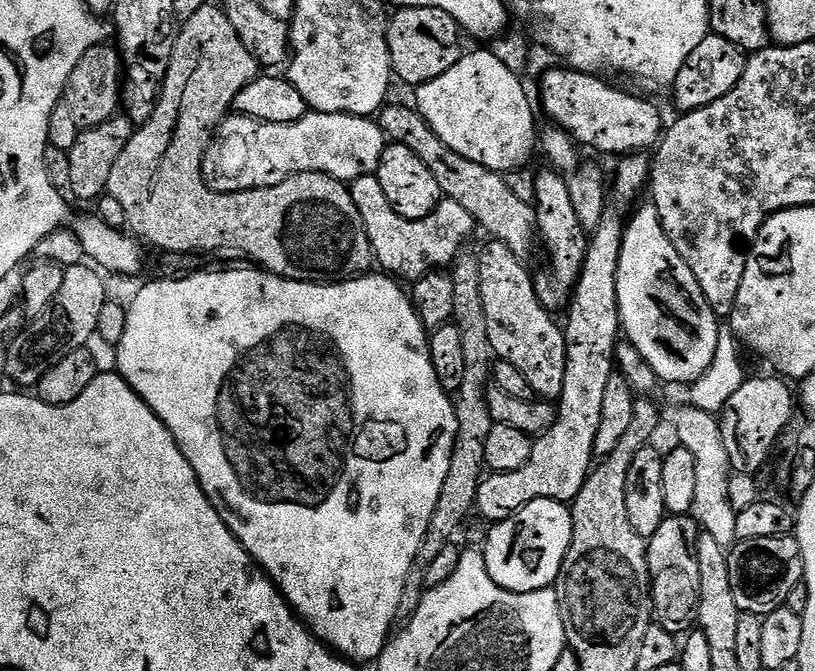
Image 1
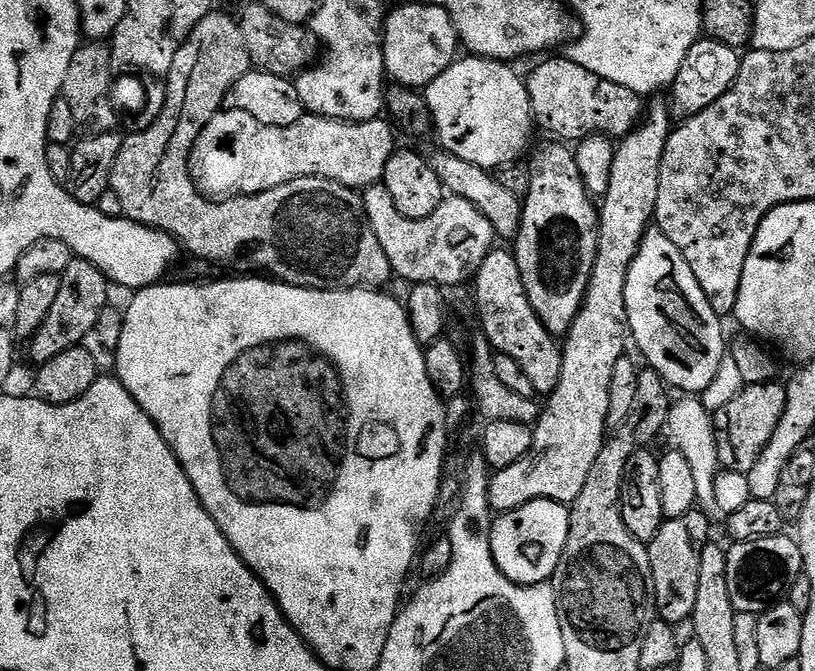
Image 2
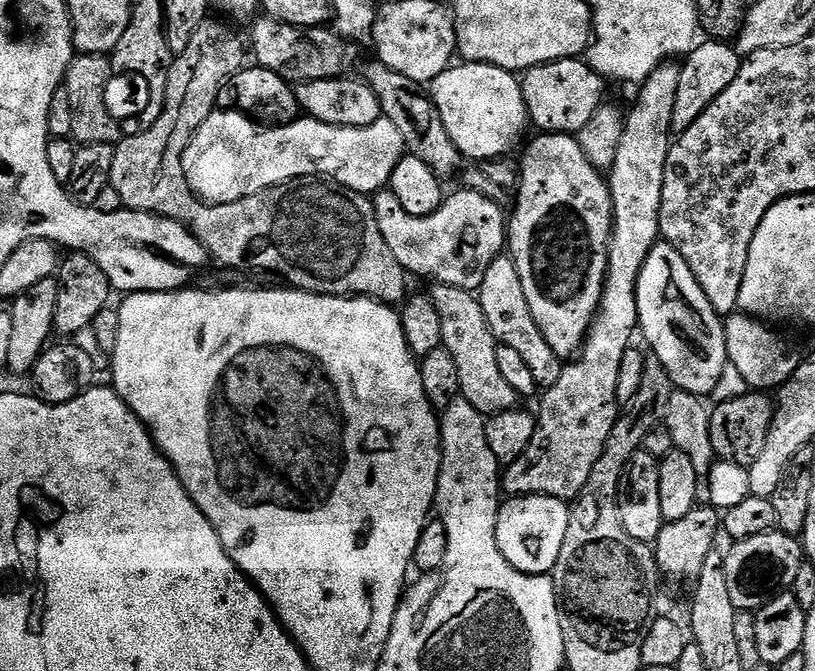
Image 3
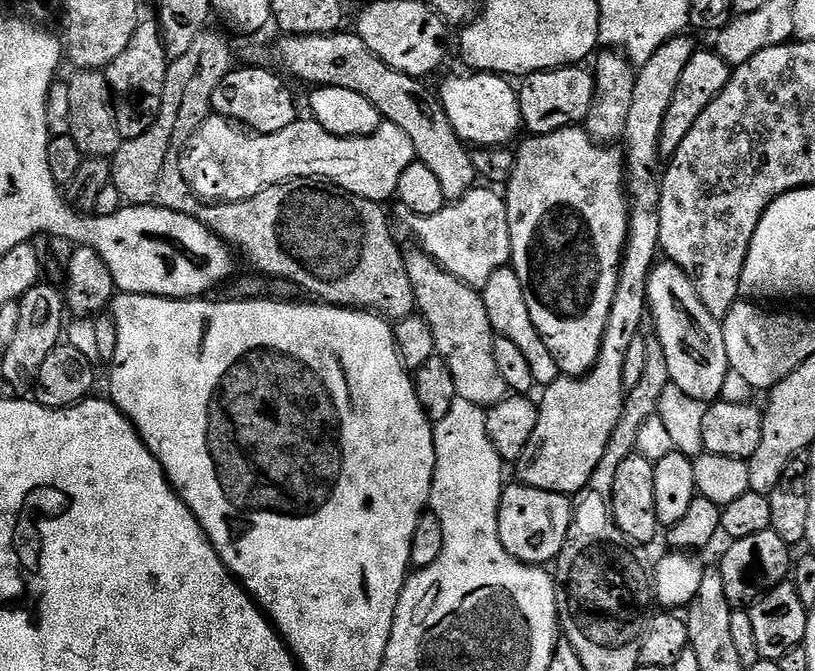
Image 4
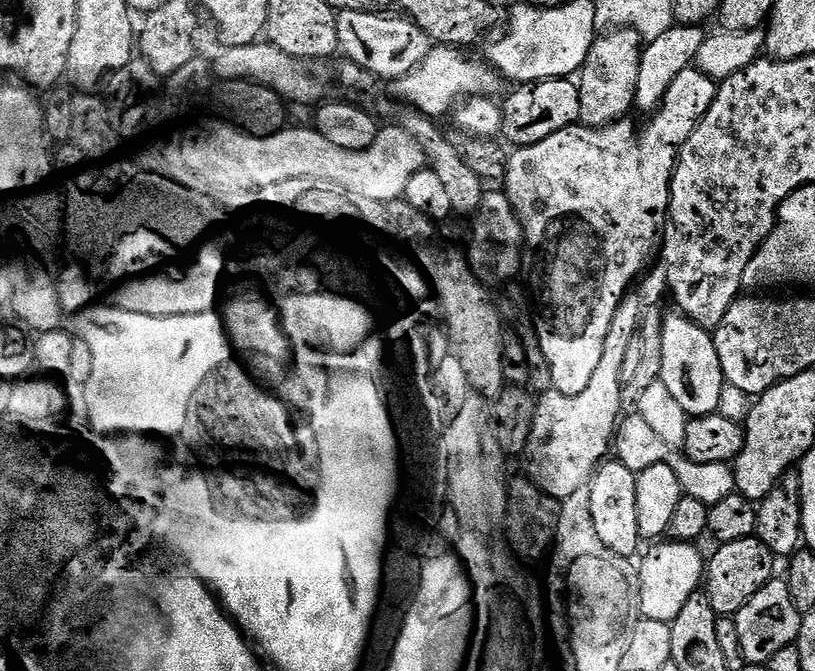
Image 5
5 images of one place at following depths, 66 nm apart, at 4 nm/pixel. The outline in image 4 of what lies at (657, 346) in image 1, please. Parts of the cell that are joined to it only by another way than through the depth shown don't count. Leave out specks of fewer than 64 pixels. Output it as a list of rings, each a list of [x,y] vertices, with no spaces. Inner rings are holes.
[[[660,262],[653,267],[652,273],[648,275],[648,307],[647,311],[656,319],[656,324],[659,329],[658,335],[664,353],[668,359],[668,369],[672,375],[671,383],[676,384],[686,394],[690,394],[690,398],[701,402],[712,402],[720,395],[720,384],[722,381],[722,372],[712,368],[708,372],[708,368],[704,365],[704,351],[716,352],[717,360],[720,362],[726,361],[726,342],[724,341],[724,329],[719,323],[714,322],[714,318],[709,312],[705,312],[704,304],[700,300],[700,295],[697,294],[696,288],[692,285],[691,280],[684,274],[684,269],[671,262]],[[664,263],[664,264],[663,264]],[[712,324],[712,325],[711,325]],[[680,327],[677,330],[676,336],[672,336],[672,332],[668,328]],[[709,327],[709,328],[708,328]],[[684,328],[696,328],[692,332],[692,337],[687,340],[688,332]],[[700,328],[708,328],[703,332]]]

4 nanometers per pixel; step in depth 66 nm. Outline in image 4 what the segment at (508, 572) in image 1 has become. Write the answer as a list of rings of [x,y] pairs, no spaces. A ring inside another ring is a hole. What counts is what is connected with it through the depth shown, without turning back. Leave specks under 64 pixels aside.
[[[519,482],[505,487],[500,494],[500,509],[498,510],[498,534],[502,538],[502,546],[516,560],[523,564],[534,564],[537,566],[548,566],[560,555],[564,539],[568,533],[568,527],[572,521],[573,505],[569,504],[548,504],[549,497],[542,490],[537,488],[526,488]]]

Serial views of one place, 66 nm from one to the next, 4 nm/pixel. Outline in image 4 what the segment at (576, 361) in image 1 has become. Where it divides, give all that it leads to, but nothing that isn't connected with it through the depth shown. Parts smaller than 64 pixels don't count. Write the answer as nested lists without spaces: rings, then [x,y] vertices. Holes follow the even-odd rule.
[[[681,34],[666,42],[654,54],[654,58],[639,65],[636,72],[630,118],[626,118],[626,130],[622,137],[626,149],[626,186],[635,210],[630,216],[628,246],[624,250],[624,262],[620,265],[620,282],[614,306],[596,364],[587,376],[561,375],[559,380],[543,389],[544,397],[539,397],[538,426],[534,426],[530,442],[514,464],[520,475],[517,476],[519,483],[526,488],[537,488],[546,494],[583,492],[590,482],[590,474],[594,474],[598,462],[602,462],[602,454],[606,454],[614,426],[624,413],[626,350],[630,350],[630,342],[641,335],[643,328],[640,327],[644,324],[644,316],[646,320],[648,307],[648,275],[657,263],[656,252],[658,256],[660,248],[662,126],[666,122],[666,110],[670,110],[670,102],[674,102],[674,90],[678,90],[682,70],[686,70],[686,62],[690,62],[690,58],[698,51],[697,45],[692,45],[686,37]]]

